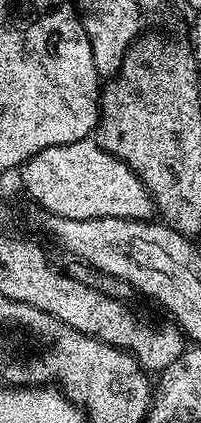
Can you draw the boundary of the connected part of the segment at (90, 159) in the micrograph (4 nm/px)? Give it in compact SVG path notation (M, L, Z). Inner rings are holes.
M87 139L77 141L76 143L68 143L67 145L57 145L56 147L48 147L44 151L40 151L36 155L32 155L20 166L20 174L22 173L22 185L30 192L30 197L35 202L35 206L47 209L49 213L56 215L64 215L64 219L96 219L97 217L111 217L112 219L130 219L132 221L144 221L155 216L154 200L150 198L150 192L144 187L144 183L131 169L120 159L116 159L108 151L104 151L98 146L97 140Z

